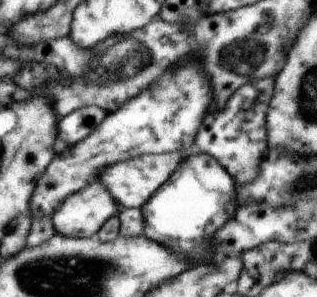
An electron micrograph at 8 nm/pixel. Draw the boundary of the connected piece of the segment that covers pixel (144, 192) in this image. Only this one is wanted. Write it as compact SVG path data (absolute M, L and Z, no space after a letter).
M184 150L172 152L172 154L146 155L132 160L125 160L110 167L103 172L101 180L113 192L122 208L143 209L148 201L156 194L156 191L171 178L180 163L183 163L188 154L182 154Z

